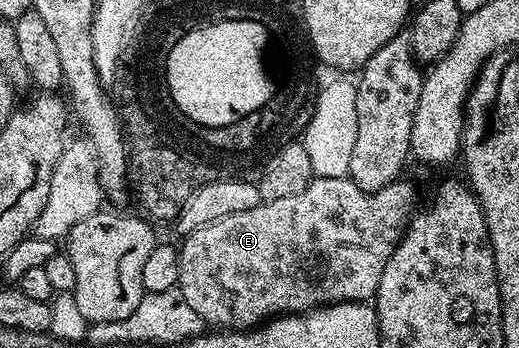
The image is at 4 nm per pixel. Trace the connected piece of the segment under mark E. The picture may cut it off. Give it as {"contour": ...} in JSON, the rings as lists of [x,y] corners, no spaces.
{"contour":[[[313,176],[312,181],[306,187],[306,191],[298,191],[298,195],[286,195],[286,199],[274,199],[273,201],[261,201],[258,207],[250,207],[250,211],[241,211],[234,215],[226,215],[226,219],[214,219],[214,223],[206,223],[206,227],[198,227],[198,231],[187,234],[183,238],[184,242],[179,242],[178,248],[180,250],[180,258],[178,259],[178,288],[182,299],[186,299],[186,303],[190,303],[190,307],[200,318],[205,321],[209,326],[212,327],[223,327],[228,331],[248,331],[253,327],[277,316],[287,315],[289,313],[307,313],[308,310],[317,307],[323,307],[325,305],[340,305],[344,301],[362,301],[365,303],[371,302],[376,296],[378,291],[378,283],[382,283],[382,271],[386,271],[386,263],[390,259],[390,255],[396,250],[396,244],[400,242],[401,237],[404,236],[404,230],[413,216],[414,210],[417,208],[416,205],[416,189],[411,185],[407,179],[401,179],[395,181],[392,185],[382,187],[382,191],[377,193],[367,193],[362,191],[362,187],[358,187],[351,179],[347,177],[335,177],[334,179],[326,179],[325,177]]]}

